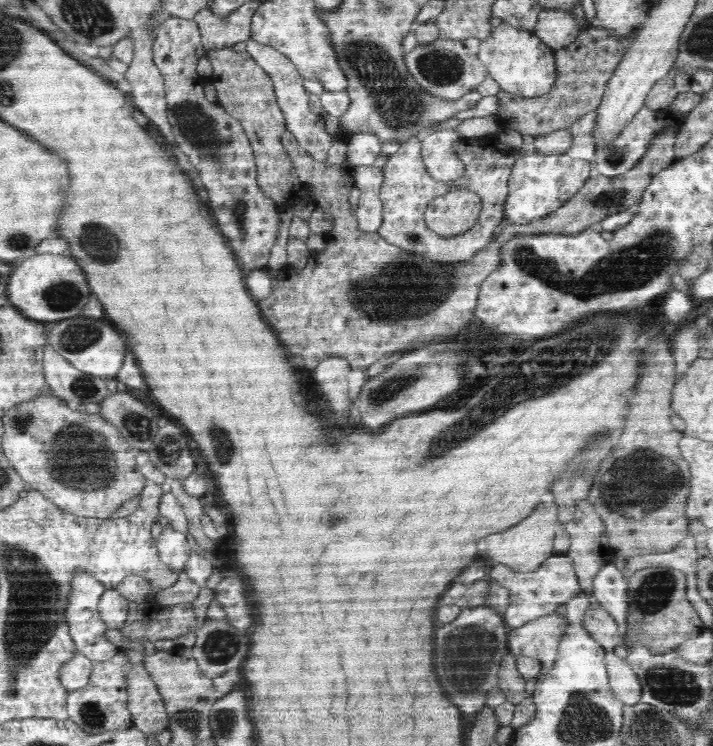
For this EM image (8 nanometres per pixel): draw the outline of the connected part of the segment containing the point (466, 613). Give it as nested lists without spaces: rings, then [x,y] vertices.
[[[478,606],[462,610],[460,616],[436,630],[436,674],[452,704],[456,704],[468,718],[476,716],[487,706],[487,692],[497,685],[502,657],[509,652],[508,628],[492,608]]]

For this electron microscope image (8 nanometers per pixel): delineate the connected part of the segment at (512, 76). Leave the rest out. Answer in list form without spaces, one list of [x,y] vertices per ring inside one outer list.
[[[504,22],[481,41],[479,59],[502,91],[521,94],[526,98],[546,94],[557,77],[554,50],[545,45],[534,31],[522,31]]]

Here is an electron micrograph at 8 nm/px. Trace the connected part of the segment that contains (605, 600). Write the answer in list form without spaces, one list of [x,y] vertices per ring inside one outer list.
[[[610,560],[606,566],[600,568],[600,572],[594,578],[594,596],[599,604],[607,610],[607,612],[616,619],[616,623],[623,630],[625,620],[628,618],[628,582],[626,578],[622,578],[622,572],[614,566],[614,562]]]

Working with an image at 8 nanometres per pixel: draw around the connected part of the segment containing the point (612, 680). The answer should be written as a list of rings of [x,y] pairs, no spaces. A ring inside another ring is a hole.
[[[613,650],[605,651],[605,661],[610,690],[616,698],[628,706],[641,702],[642,689],[628,661],[615,655]]]

